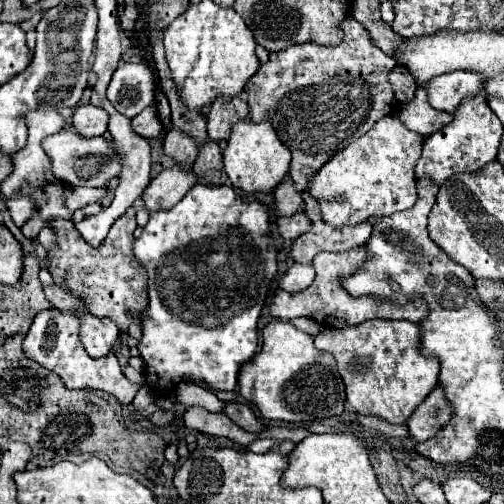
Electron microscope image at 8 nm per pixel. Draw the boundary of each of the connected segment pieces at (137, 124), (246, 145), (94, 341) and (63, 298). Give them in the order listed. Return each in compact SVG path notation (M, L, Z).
M157 102L147 106L141 114L137 114L133 118L133 130L137 130L137 134L141 134L145 138L155 138L163 132L163 122L157 114Z
M265 114L265 118L261 122L243 118L233 124L231 136L223 150L223 164L225 164L225 172L231 180L231 184L235 188L241 188L245 192L271 190L283 180L283 176L287 176L289 162L291 162L291 152L277 138L269 114Z
M91 314L79 316L79 320L83 322L79 326L79 340L81 340L85 352L91 358L103 358L105 354L109 354L113 344L119 340L117 326L113 326L113 322L109 322L109 320L93 318Z
M51 286L45 288L45 296L47 300L53 304L53 308L61 310L61 312L71 312L71 314L81 314L85 310L83 302L79 298L73 298L71 294L67 294L65 290L61 290L59 286Z

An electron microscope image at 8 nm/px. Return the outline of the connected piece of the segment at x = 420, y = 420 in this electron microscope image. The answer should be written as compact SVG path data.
M437 386L411 414L407 422L409 434L415 442L425 442L433 438L441 430L441 426L445 426L451 418L453 418L453 406L445 396L443 386Z

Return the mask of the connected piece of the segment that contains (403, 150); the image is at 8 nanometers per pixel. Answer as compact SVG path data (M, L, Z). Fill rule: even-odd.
M383 116L365 136L337 152L313 176L309 192L321 202L323 218L331 226L345 226L411 208L417 200L413 162L421 156L421 146L421 134L409 130L396 116Z

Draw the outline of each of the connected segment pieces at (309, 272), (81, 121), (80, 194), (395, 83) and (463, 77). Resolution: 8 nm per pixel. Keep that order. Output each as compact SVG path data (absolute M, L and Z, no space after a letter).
M291 264L291 268L287 270L287 274L281 278L279 288L287 290L287 292L299 292L305 290L315 278L315 270L311 264Z
M93 104L79 106L73 114L73 126L81 136L105 134L107 124L109 124L109 114L103 108L97 108Z
M69 188L65 204L71 210L77 210L77 208L83 208L87 204L99 202L101 198L105 198L105 194L107 194L107 188Z
M395 66L393 72L389 74L389 82L391 82L395 98L399 102L409 102L409 98L413 98L415 90L417 90L415 80L413 80L413 76L409 74L409 70L405 66Z
M455 70L433 78L433 82L429 82L425 88L429 92L429 102L433 108L455 112L461 102L475 98L483 90L483 78L479 72Z

